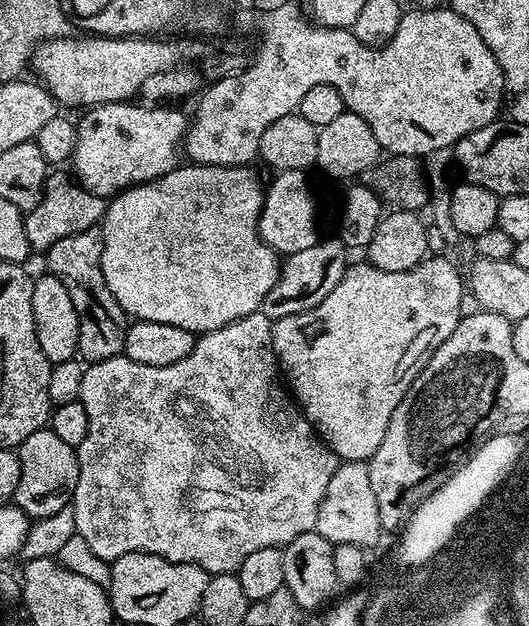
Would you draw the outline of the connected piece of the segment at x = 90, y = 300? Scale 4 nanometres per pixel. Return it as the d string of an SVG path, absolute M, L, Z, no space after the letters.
M100 226L87 229L83 233L75 233L71 237L63 237L63 241L55 241L55 245L51 245L47 252L48 274L63 281L67 293L71 296L71 305L75 305L75 317L79 317L77 350L80 358L89 363L110 359L122 354L125 349L127 316L119 301L115 301L111 289L107 289L107 281L101 268L102 257L103 241Z

